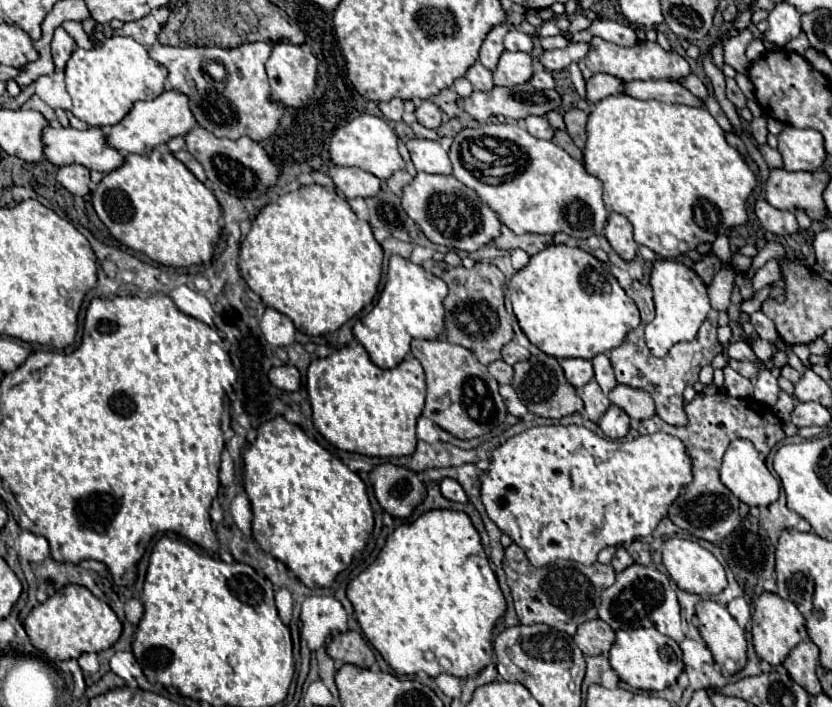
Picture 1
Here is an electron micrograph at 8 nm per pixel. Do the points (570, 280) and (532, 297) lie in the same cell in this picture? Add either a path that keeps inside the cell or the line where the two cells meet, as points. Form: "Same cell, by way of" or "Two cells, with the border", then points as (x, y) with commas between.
Same cell, by way of (551, 276)

